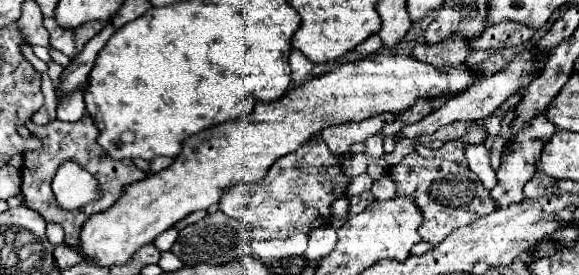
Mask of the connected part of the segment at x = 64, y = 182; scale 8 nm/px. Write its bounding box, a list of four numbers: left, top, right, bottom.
[52,161,100,211]

